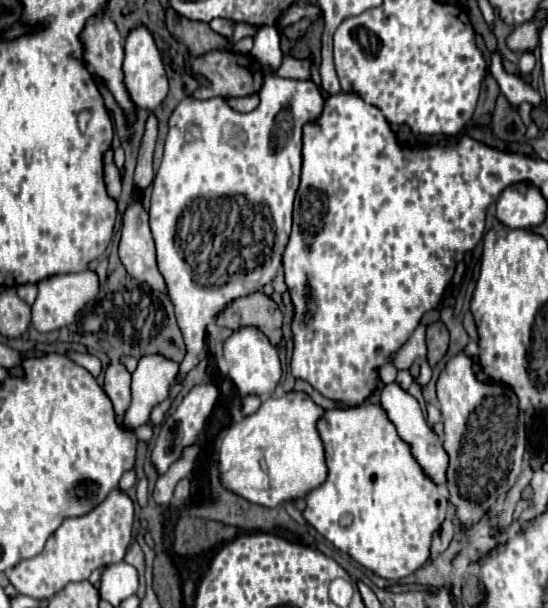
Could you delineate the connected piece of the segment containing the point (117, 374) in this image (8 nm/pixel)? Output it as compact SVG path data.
M113 361L105 369L103 389L113 403L117 425L125 429L125 411L131 405L131 373L123 365L123 361Z

